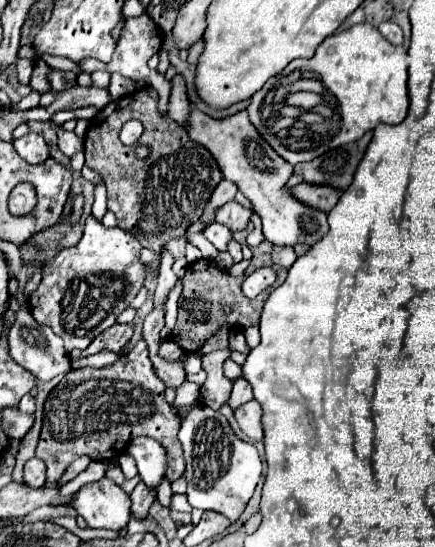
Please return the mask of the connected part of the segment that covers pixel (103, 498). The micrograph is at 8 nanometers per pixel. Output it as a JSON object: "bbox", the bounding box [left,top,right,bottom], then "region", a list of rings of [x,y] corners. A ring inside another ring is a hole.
{"bbox":[70,477,130,531],"region":[[[102,477],[94,483],[86,483],[78,489],[76,497],[72,499],[70,507],[76,509],[76,513],[80,517],[84,517],[84,521],[88,523],[88,527],[92,529],[112,529],[112,531],[118,531],[122,527],[128,525],[130,521],[130,497],[128,493],[124,493],[112,479],[108,477]]]}

